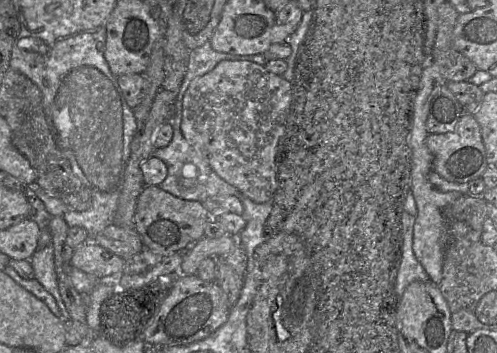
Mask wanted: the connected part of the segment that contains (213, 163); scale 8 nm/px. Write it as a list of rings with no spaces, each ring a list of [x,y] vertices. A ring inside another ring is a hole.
[[[223,60],[219,62],[214,69],[203,76],[192,80],[185,91],[182,99],[182,119],[181,132],[187,142],[201,154],[208,162],[211,169],[224,181],[239,190],[243,195],[255,203],[266,203],[272,201],[273,195],[277,190],[277,172],[276,172],[276,152],[279,139],[284,133],[285,119],[291,102],[291,83],[283,76],[275,75],[265,69],[264,66],[249,61]]]

